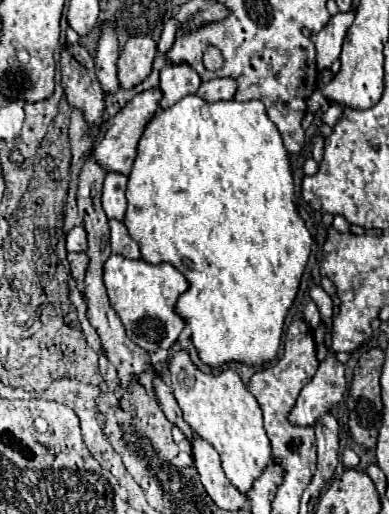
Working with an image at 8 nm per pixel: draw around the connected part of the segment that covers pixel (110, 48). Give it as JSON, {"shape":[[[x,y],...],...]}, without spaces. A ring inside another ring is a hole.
{"shape":[[[106,22],[102,28],[102,34],[98,42],[98,52],[95,53],[96,78],[100,80],[104,92],[116,94],[120,84],[116,78],[116,62],[118,62],[120,46],[116,40],[114,26]]]}

